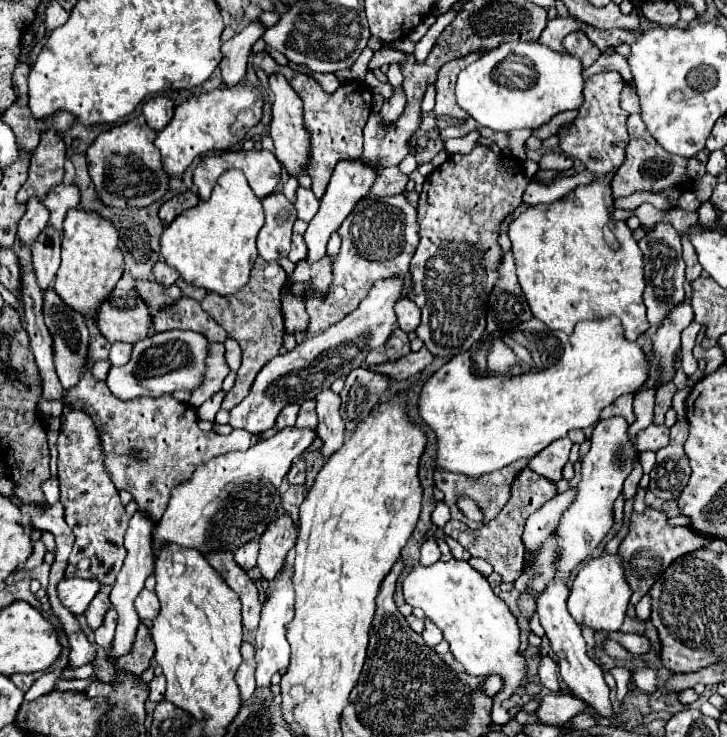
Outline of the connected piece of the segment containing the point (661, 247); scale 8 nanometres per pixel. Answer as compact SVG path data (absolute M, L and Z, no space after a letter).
M666 222L654 224L652 230L638 242L642 254L644 254L644 278L646 278L646 292L644 292L644 304L648 310L648 322L650 328L644 332L646 338L652 338L662 322L668 318L670 310L676 308L686 300L686 264L682 258L682 236L680 232Z

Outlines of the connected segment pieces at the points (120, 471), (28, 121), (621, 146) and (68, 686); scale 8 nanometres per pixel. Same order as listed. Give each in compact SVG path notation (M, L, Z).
M16 242L14 252L18 254L20 266L26 266L26 270L22 270L22 280L24 280L22 304L24 304L26 332L30 336L30 350L36 358L42 376L42 388L44 388L42 398L58 400L64 406L70 406L70 410L80 410L94 420L94 426L102 442L104 468L110 474L110 480L118 490L128 490L138 504L138 512L150 518L156 526L170 502L170 488L174 488L184 480L190 480L194 470L212 458L218 458L232 450L248 450L252 446L252 434L246 430L232 430L232 434L228 436L216 434L214 430L204 432L198 428L196 408L178 402L170 394L162 398L134 398L130 402L124 402L110 392L104 380L94 378L92 366L84 366L82 378L76 386L72 386L70 390L62 390L54 366L54 340L44 324L44 314L42 314L44 294L36 284L34 270L30 266L32 262L30 250L18 250L18 242Z
M24 60L16 70L14 70L14 76L12 76L12 82L14 82L14 88L16 88L16 102L14 106L10 106L10 110L6 110L2 114L2 122L6 122L14 134L16 134L16 140L18 140L18 146L26 152L34 152L38 142L40 142L40 134L42 134L42 128L48 130L48 128L56 128L60 124L60 132L66 132L72 124L74 124L74 116L72 114L54 114L54 118L44 118L44 120L36 120L32 114L30 114L30 108L28 108L28 68L30 66L30 60Z
M604 72L590 76L584 86L584 102L580 106L580 114L574 120L574 126L560 134L560 148L570 158L576 158L584 164L588 172L592 172L594 180L616 172L626 160L626 146L630 142L626 120L628 112L620 108L620 92L624 88L624 80L620 72Z
M92 674L90 678L86 678L86 680L62 680L62 682L58 682L54 688L56 690L80 690L80 692L84 692L86 690L86 686L90 684L90 682L96 682L98 678Z

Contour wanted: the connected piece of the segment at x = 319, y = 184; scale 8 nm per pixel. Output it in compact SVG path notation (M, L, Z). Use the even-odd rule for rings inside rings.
M292 72L292 86L304 102L306 126L312 132L312 150L308 166L308 174L312 178L312 190L314 194L318 194L318 198L322 198L336 162L362 156L364 148L362 130L372 112L372 92L364 82L360 82L360 86L356 82L344 82L334 94L328 94L320 88L320 84L314 78L296 72Z

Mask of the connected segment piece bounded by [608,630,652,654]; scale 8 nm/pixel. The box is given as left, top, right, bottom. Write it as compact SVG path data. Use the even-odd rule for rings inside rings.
M618 630L618 632L608 632L608 638L616 640L618 644L622 644L626 650L630 650L634 654L646 654L652 648L652 642L640 634L626 634L626 632Z

